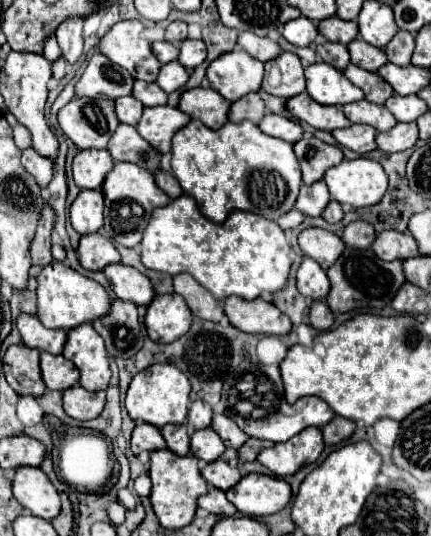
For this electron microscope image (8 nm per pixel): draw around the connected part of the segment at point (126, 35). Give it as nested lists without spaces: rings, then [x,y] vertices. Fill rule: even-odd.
[[[123,20],[117,22],[103,38],[101,52],[123,66],[135,80],[155,82],[159,74],[159,60],[151,52],[149,40],[143,36],[145,26],[139,20]]]

